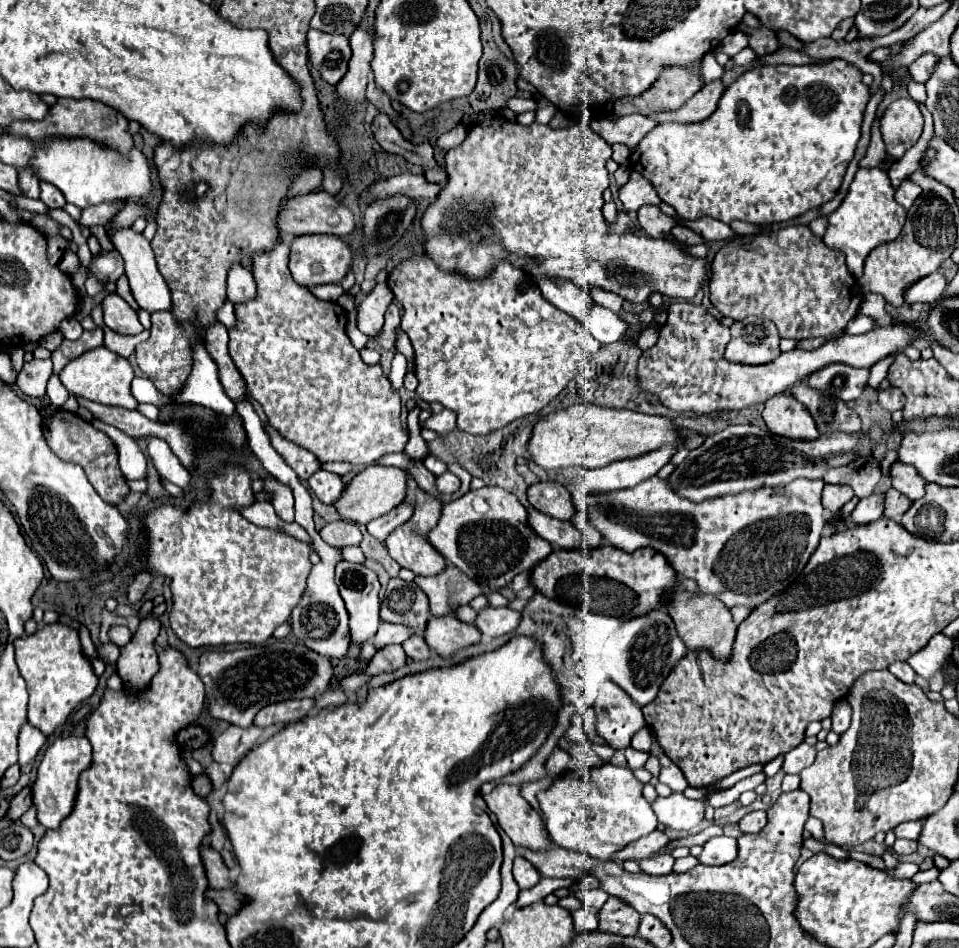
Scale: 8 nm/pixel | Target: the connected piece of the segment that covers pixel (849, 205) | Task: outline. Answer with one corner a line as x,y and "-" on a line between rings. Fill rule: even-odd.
860,168
854,176
854,182
850,184
850,192
844,198
844,202
838,206
838,210
834,210
832,214
826,216
828,218
828,228
824,234
824,242
828,244
828,248
838,250
846,256
846,264
850,268
850,272
860,278
862,274
862,264
866,260
866,256
870,254
870,250
874,250
876,246
890,242
894,238
898,238
904,220
906,220
906,210
900,208
900,204
896,204
894,200
894,188
890,184
890,178
886,174
886,170
882,168

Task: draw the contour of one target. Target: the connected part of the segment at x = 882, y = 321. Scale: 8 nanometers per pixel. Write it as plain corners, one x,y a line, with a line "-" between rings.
868,293
863,296
860,314
866,312
868,316
876,318
880,326
894,326
896,322
885,311
886,300
883,296
875,293

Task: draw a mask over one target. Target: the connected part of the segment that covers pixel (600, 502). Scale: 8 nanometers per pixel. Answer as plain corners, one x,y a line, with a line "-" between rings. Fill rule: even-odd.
652,476
636,488
588,496
588,510
580,508
578,504
578,516
586,516
608,540
608,544
624,552
650,546
662,552
680,576
696,580
702,594
716,596
728,608
746,606
754,610
756,606
786,590
802,574
812,552
818,548
828,518
828,512
820,502
822,488
822,480
800,478
784,488
760,488
756,492
740,492
740,496
720,496
720,500
688,504
688,500
680,500
680,496
668,488
666,480

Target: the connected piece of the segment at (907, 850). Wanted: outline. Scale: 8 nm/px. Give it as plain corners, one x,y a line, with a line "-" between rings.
896,840
896,842
894,842
894,852
896,852
898,856
912,854
912,852
916,852
916,848
918,848
918,842
916,842
916,840

